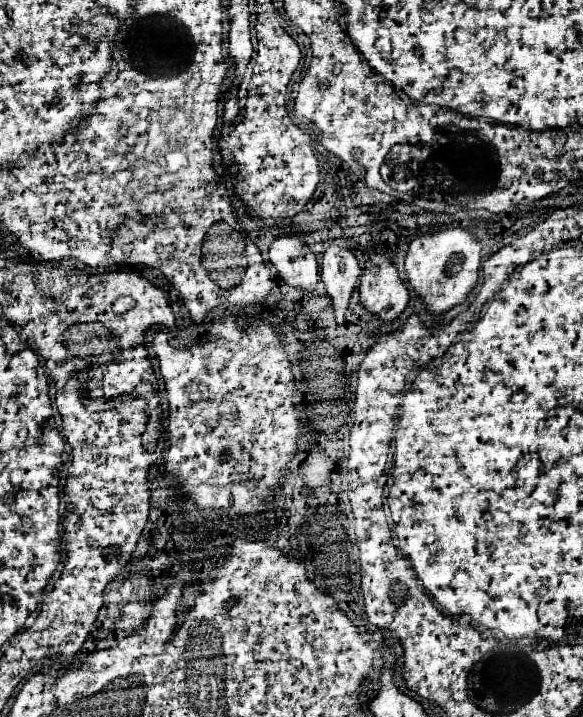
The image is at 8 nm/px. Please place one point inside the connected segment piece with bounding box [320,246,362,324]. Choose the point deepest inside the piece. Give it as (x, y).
(340, 269)

